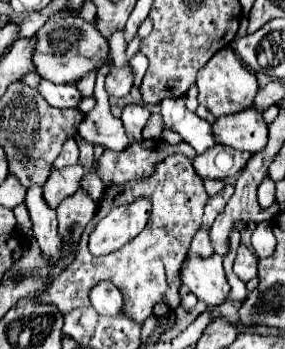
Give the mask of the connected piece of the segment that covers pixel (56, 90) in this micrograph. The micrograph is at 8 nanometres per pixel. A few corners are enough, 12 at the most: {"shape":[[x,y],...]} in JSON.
{"shape":[[40,81],[38,91],[52,107],[72,109],[82,101],[74,85]]}

